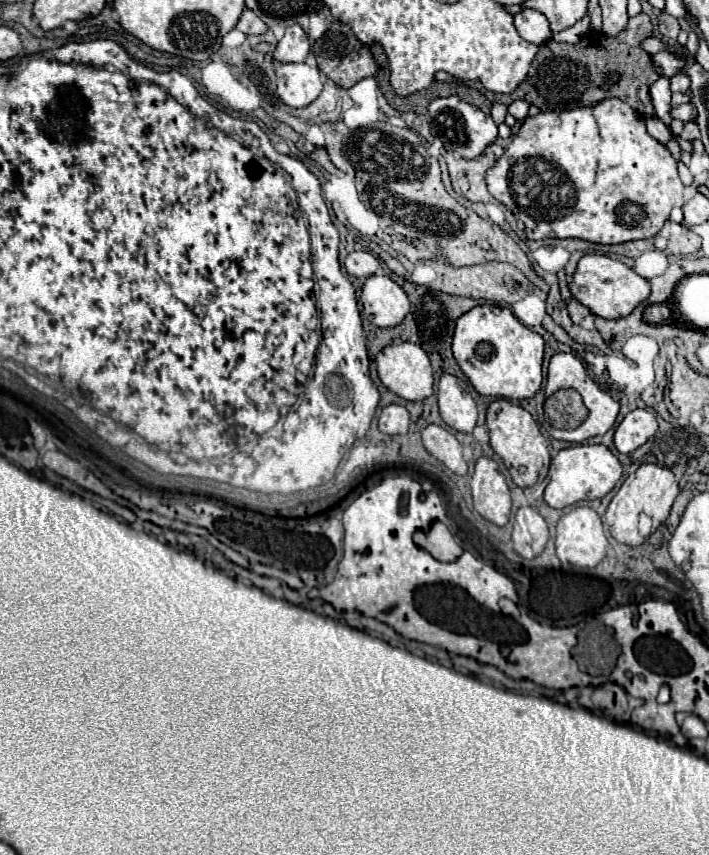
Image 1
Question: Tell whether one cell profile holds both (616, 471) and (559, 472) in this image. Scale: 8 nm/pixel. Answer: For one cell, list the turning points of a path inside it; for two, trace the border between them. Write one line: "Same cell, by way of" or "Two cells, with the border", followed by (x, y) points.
Same cell, by way of (590, 466)

